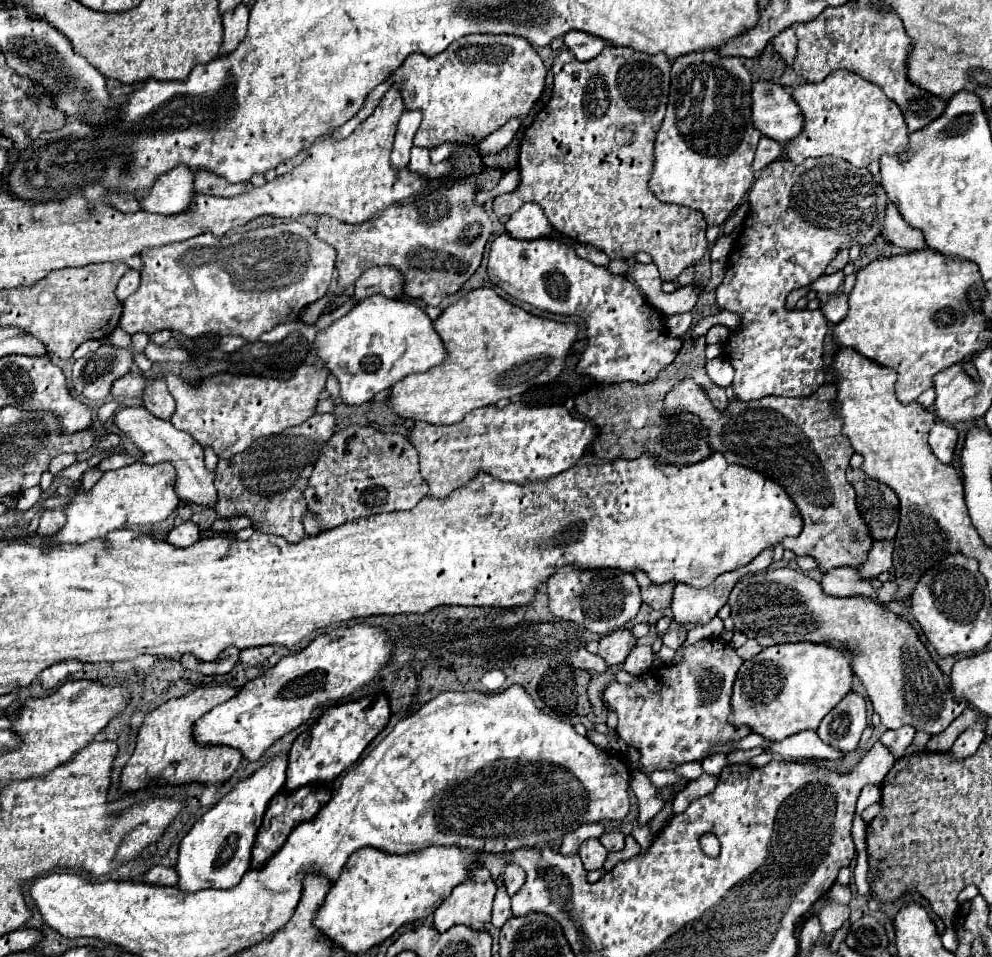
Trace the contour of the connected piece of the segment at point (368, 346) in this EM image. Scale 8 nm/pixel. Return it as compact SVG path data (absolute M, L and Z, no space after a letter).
M381 294L361 300L357 306L353 306L353 310L347 316L339 318L329 328L321 330L315 338L315 348L323 364L329 368L329 372L337 376L341 384L341 398L345 404L365 404L377 392L395 386L405 376L427 372L443 364L443 360L447 360L447 350L443 346L443 340L435 332L433 320L425 314L425 310L411 300L385 298Z

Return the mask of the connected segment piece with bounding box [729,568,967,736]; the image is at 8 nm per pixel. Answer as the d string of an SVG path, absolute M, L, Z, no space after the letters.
M775 568L741 578L733 586L733 592L729 594L729 606L731 606L731 618L735 622L735 630L743 632L747 638L757 640L763 648L785 644L785 642L817 642L833 648L843 648L843 646L849 648L855 654L853 672L863 682L867 696L873 704L873 710L881 718L881 724L889 730L897 730L905 724L911 724L917 730L925 730L935 736L943 732L967 706L955 702L955 698L951 696L939 666L933 662L925 644L919 640L917 630L903 616L893 614L885 604L873 598L867 596L835 598L825 594L819 582L805 576L801 570Z

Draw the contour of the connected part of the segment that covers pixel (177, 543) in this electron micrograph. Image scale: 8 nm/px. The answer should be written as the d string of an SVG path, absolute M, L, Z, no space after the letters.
M183 522L167 534L167 542L175 548L187 548L187 546L195 544L199 538L201 538L201 532L199 532L197 524L193 524L193 522Z

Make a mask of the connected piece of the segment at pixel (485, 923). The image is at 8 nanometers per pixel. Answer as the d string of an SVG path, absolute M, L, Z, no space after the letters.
M479 868L469 880L455 886L453 892L435 910L433 928L445 932L451 926L463 924L473 930L487 930L491 926L491 906L495 898L495 882L489 870Z

